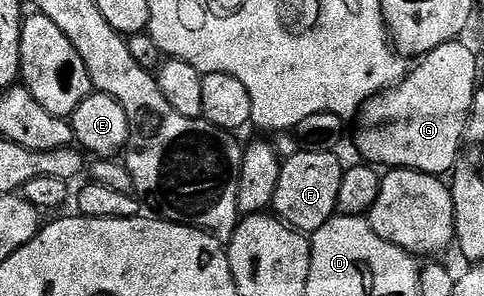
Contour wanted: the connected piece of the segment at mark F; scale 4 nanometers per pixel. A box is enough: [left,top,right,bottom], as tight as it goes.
[271,149,345,235]

